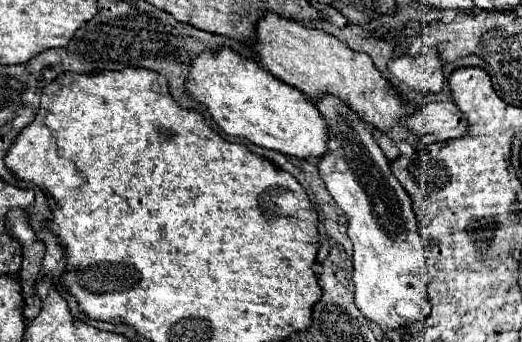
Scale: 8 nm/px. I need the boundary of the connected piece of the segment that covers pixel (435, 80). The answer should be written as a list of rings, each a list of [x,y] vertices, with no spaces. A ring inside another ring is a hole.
[[[426,50],[418,56],[400,56],[390,60],[388,70],[402,80],[406,86],[426,94],[438,94],[444,88],[444,74],[442,74],[442,60],[438,50]]]

